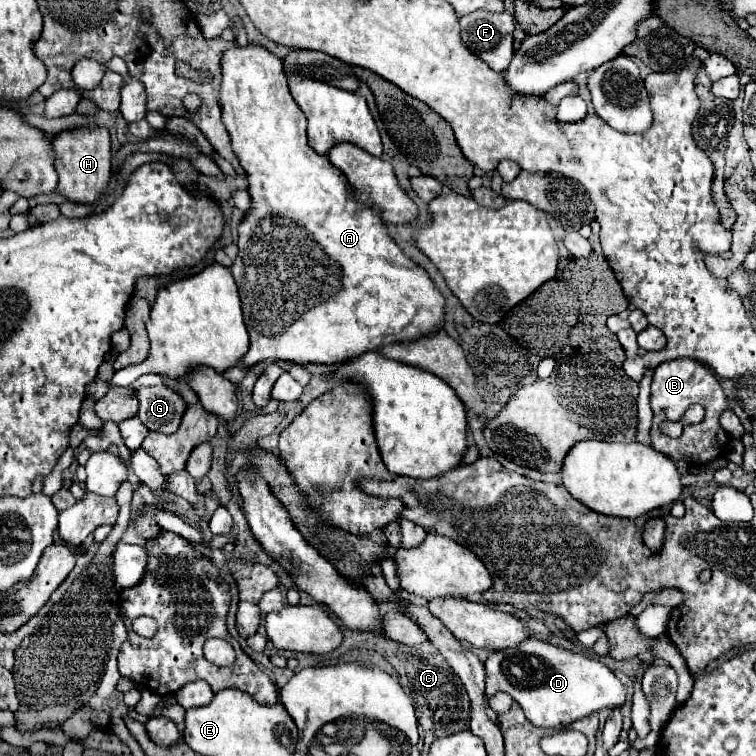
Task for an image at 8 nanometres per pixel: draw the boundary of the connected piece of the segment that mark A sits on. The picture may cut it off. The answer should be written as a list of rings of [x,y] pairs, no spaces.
[[[237,46],[223,54],[221,66],[223,66],[223,84],[221,84],[219,100],[221,100],[221,108],[223,108],[223,124],[227,126],[227,132],[231,136],[233,152],[237,154],[245,174],[247,174],[247,190],[251,196],[251,208],[245,214],[243,222],[239,224],[239,240],[237,240],[239,254],[231,266],[231,272],[237,280],[241,304],[243,304],[245,326],[251,336],[251,348],[243,356],[243,364],[247,368],[255,366],[257,362],[265,362],[265,360],[285,360],[291,364],[337,364],[347,358],[357,358],[365,352],[373,352],[387,342],[391,344],[391,342],[415,340],[419,336],[431,334],[437,328],[441,328],[443,296],[439,296],[439,292],[435,292],[435,284],[431,284],[431,278],[427,276],[427,272],[421,270],[415,262],[407,260],[407,256],[403,256],[403,250],[387,234],[387,228],[379,216],[379,210],[371,210],[369,206],[355,202],[353,190],[347,184],[345,176],[339,172],[339,168],[335,168],[327,156],[319,156],[307,144],[307,132],[305,132],[307,118],[297,108],[297,102],[289,94],[287,76],[283,72],[283,62],[261,46]]]

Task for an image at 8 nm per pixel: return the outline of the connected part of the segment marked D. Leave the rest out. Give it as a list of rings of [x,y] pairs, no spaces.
[[[533,636],[515,648],[491,652],[485,660],[485,670],[486,697],[507,692],[523,708],[527,720],[543,728],[565,728],[573,720],[601,708],[619,708],[625,704],[625,688],[605,664]]]

